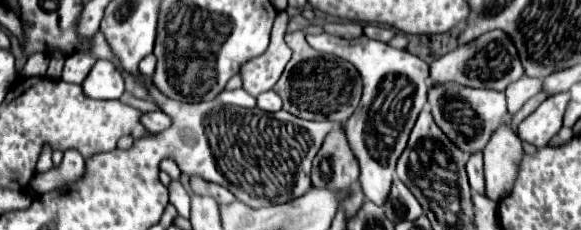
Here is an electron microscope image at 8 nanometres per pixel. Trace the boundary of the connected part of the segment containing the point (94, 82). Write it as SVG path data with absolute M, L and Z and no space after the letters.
M97 60L81 86L89 98L97 100L115 100L125 92L125 80L111 60Z

